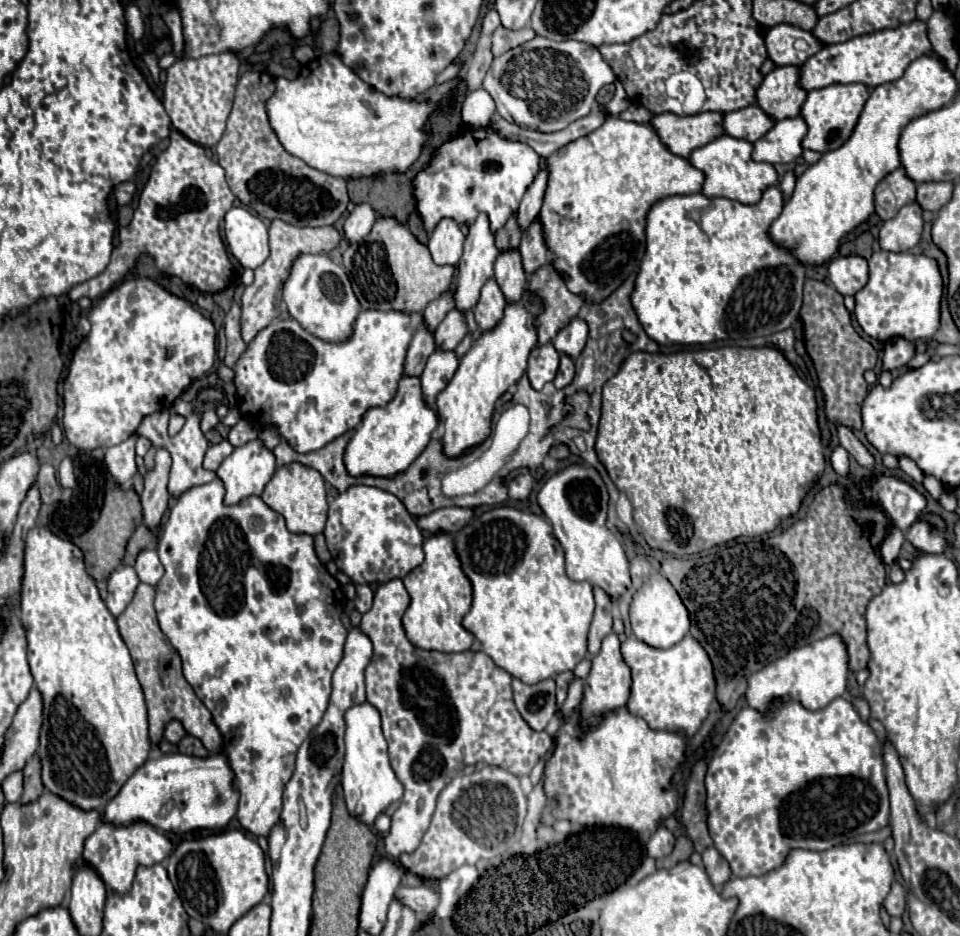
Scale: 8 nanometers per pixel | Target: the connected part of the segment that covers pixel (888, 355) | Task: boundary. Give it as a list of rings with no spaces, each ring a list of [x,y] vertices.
[[[890,340],[886,342],[886,348],[884,348],[884,356],[882,356],[882,370],[896,370],[896,368],[902,368],[910,362],[910,358],[914,356],[914,346],[912,342],[908,340]]]

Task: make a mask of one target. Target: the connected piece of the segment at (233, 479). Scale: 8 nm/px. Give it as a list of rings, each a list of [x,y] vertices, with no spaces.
[[[250,440],[224,458],[218,478],[226,488],[226,504],[238,504],[246,496],[262,494],[264,486],[276,470],[276,456],[262,440]]]

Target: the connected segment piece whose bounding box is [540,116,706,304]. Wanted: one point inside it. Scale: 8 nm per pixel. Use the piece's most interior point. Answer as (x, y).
(601, 186)

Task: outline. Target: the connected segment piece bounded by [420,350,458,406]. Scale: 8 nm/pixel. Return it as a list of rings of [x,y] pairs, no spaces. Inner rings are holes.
[[[436,350],[434,354],[430,354],[426,368],[420,376],[422,380],[422,392],[426,402],[432,406],[434,404],[434,396],[438,396],[438,392],[442,388],[446,388],[446,384],[450,382],[450,376],[454,376],[458,368],[458,356],[452,350]]]

